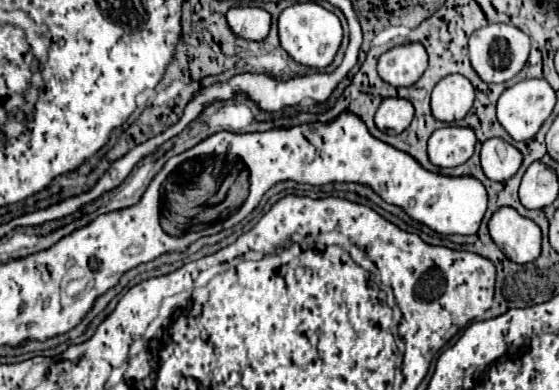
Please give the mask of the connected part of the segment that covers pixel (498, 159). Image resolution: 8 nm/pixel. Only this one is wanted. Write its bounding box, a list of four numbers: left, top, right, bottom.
[481,137,523,181]

